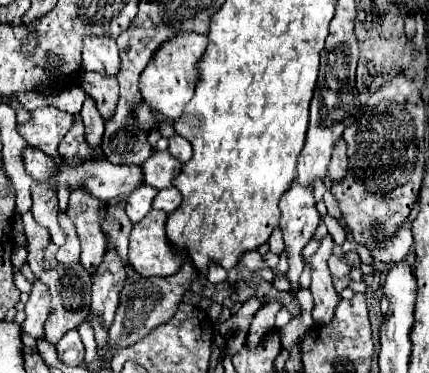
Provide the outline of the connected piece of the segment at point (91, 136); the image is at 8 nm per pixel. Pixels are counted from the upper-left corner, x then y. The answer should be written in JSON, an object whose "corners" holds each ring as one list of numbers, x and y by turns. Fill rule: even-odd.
{"corners":[[91,97,85,99,83,109,81,109,83,125,85,125,85,139,93,149,99,149,101,139,103,139,103,117,99,117,99,111,95,109,95,101]]}

